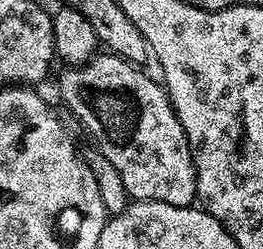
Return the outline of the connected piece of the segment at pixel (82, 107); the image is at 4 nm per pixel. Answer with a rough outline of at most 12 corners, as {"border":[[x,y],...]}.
{"border":[[110,52],[59,94],[132,199],[189,206],[166,89]]}

